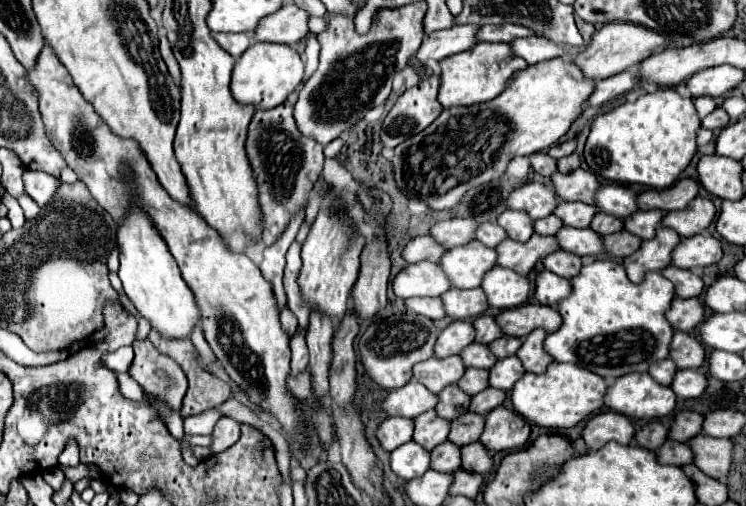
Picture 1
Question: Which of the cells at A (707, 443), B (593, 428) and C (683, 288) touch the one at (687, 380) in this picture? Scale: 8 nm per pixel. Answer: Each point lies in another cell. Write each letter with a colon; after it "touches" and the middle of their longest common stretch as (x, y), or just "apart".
A: apart
B: apart
C: apart

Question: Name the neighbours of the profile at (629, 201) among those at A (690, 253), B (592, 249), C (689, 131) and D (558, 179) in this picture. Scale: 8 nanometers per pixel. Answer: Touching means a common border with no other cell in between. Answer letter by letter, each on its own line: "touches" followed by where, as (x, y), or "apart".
A: apart
B: apart
C: touches (620, 183)
D: touches (595, 196)

